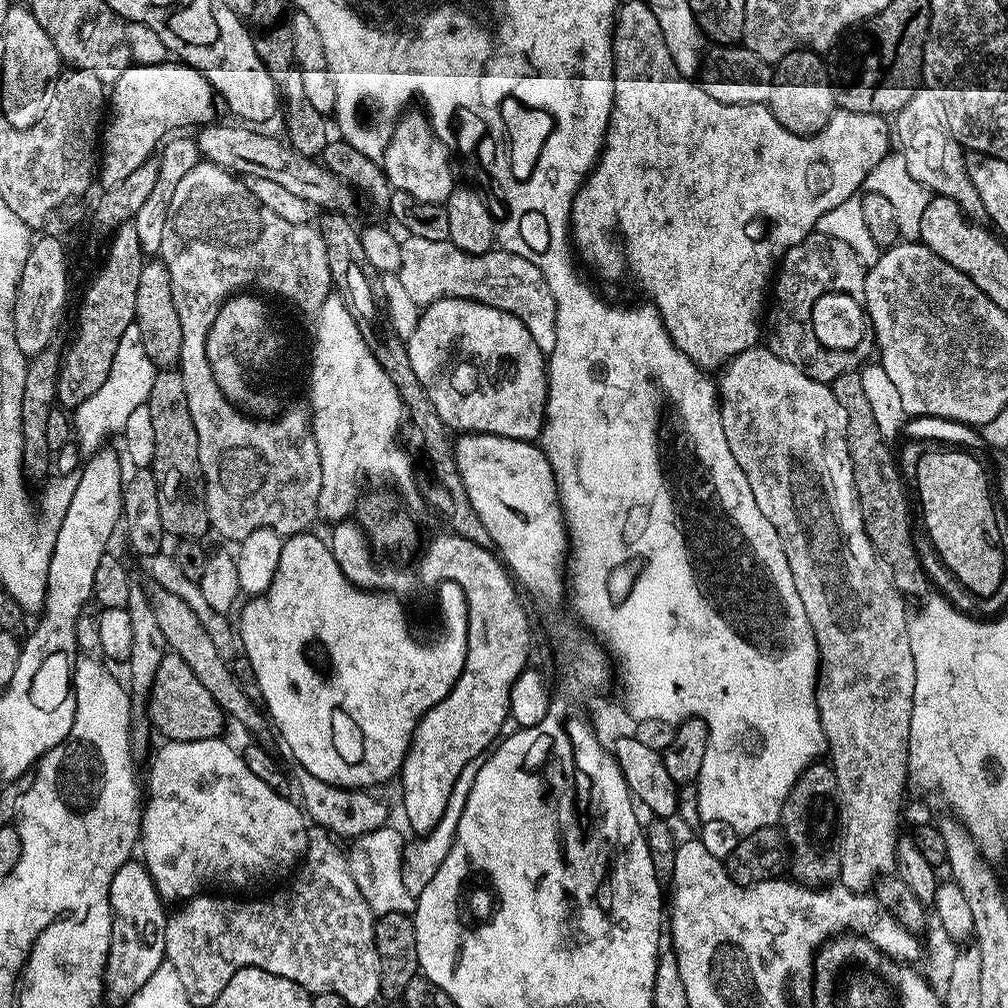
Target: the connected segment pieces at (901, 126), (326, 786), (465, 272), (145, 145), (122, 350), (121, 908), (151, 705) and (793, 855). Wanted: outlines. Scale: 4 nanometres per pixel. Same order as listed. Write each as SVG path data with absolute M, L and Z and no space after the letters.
M917 88L910 102L906 102L906 106L895 113L894 140L895 143L896 140L900 143L898 154L906 158L906 170L910 170L910 178L914 178L914 182L928 189L929 193L954 198L954 202L958 202L973 220L980 222L985 219L982 198L966 170L965 149L960 147L952 131L948 129L946 106L942 106L942 98L938 98L933 88Z
M293 765L292 768L291 775L295 781L298 779L296 788L298 794L300 792L303 798L300 800L303 811L309 821L317 827L326 829L339 839L353 840L387 825L389 821L388 808L382 801L374 798L373 793L365 789L335 787L333 784L322 782L321 779L305 772L300 765Z
M408 236L400 245L402 254L402 266L398 273L402 287L406 294L417 306L427 306L433 304L435 300L445 300L446 298L458 298L459 300L476 300L486 306L494 306L498 310L506 310L510 314L517 316L530 330L530 338L538 342L538 350L546 354L551 354L554 350L554 334L556 333L556 307L554 306L554 294L538 266L518 254L510 254L503 250L493 250L486 254L466 254L458 250L451 240L439 240L430 242L430 238L418 238Z
M183 62L133 63L110 85L110 115L102 132L102 155L98 160L99 187L113 188L126 182L126 177L134 174L134 170L138 170L138 166L142 166L142 162L146 162L157 151L161 141L171 137L177 130L188 130L191 124L203 126L209 123L213 119L212 100L214 101L212 83L189 64Z
M133 322L122 334L106 382L102 384L97 393L92 394L90 398L82 402L81 406L73 409L74 436L83 455L89 456L99 451L107 441L106 437L112 434L119 435L124 430L131 411L147 403L157 371L156 365L150 362L150 358L147 358L145 354L141 340L141 328Z
M139 859L128 860L114 874L110 882L110 906L112 907L112 937L108 947L108 961L104 967L104 990L109 1001L120 1006L127 1005L134 993L142 990L146 982L150 982L150 974L158 970L158 966L166 959L166 926L169 913L164 912L165 901L161 900L154 882L150 878L148 868Z
M166 653L162 658L162 666L158 666L158 674L154 674L152 692L148 696L146 713L156 723L158 731L164 735L165 741L198 742L199 740L214 740L225 735L224 711L210 698L206 686L194 678L190 666L178 658L178 654Z
M831 763L811 764L793 783L778 817L778 827L790 849L791 879L809 886L827 886L840 875L840 802Z

